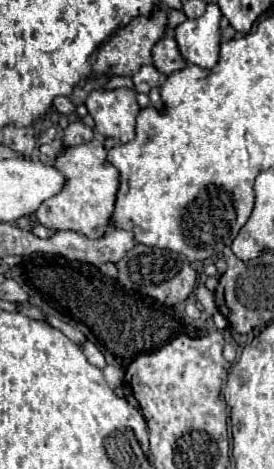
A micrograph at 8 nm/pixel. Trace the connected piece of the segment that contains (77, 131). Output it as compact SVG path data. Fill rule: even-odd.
M75 121L75 123L69 123L69 127L65 129L65 135L63 135L63 143L65 147L71 147L71 145L83 145L87 141L93 139L93 131L83 125L81 121Z

